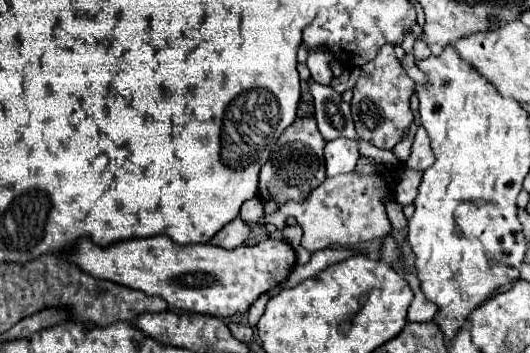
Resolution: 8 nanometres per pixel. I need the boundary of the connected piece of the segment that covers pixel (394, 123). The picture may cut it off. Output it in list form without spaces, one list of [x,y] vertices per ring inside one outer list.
[[[388,44],[380,48],[378,56],[362,68],[362,74],[354,86],[352,116],[360,140],[366,140],[376,148],[392,150],[402,140],[404,130],[414,118],[410,110],[410,96],[414,94],[414,86],[414,80],[408,78],[402,64],[396,60],[394,48]]]

